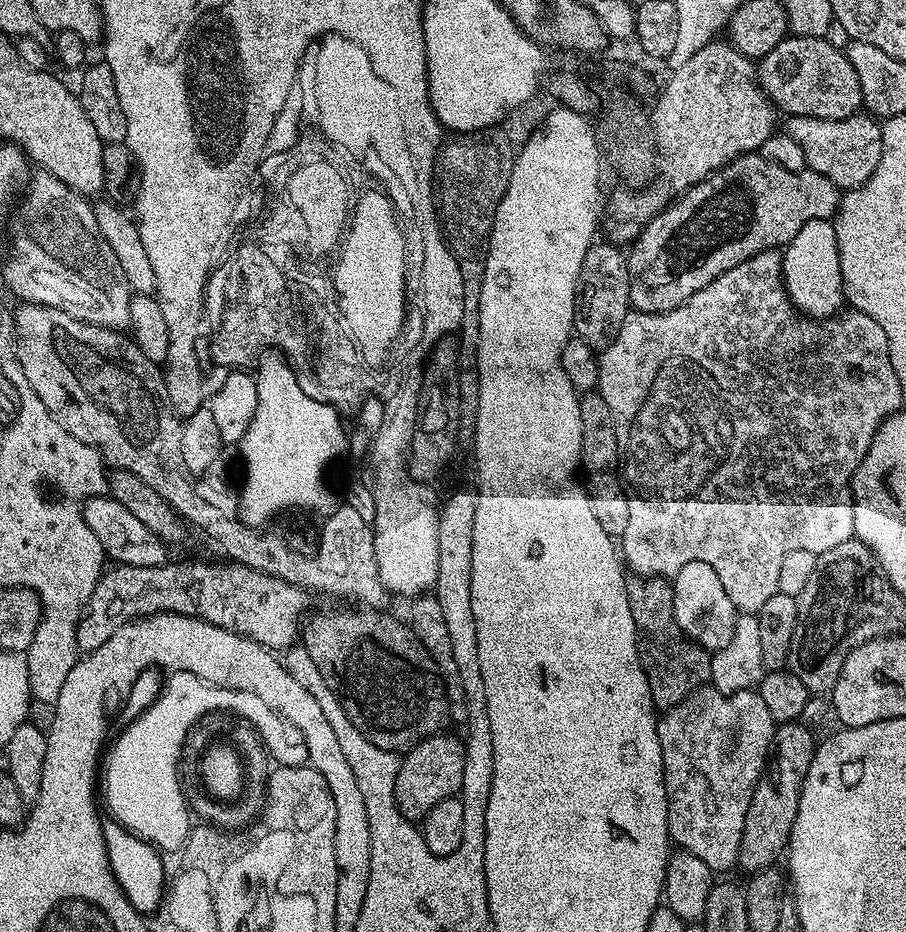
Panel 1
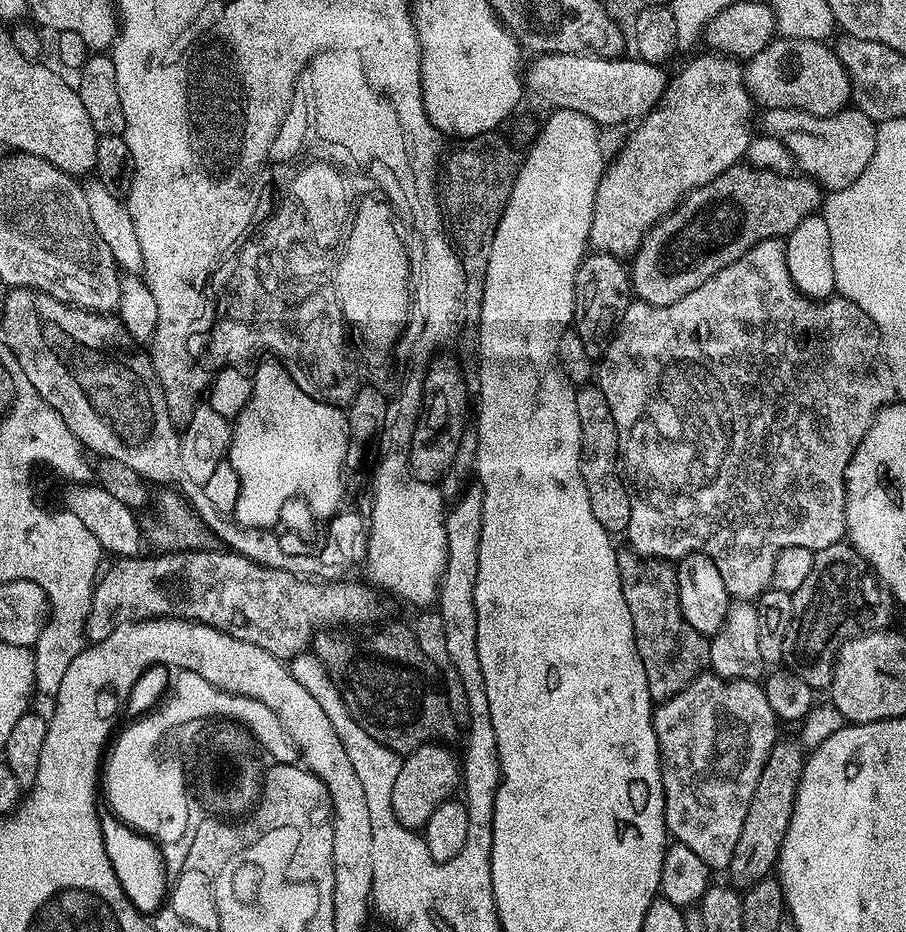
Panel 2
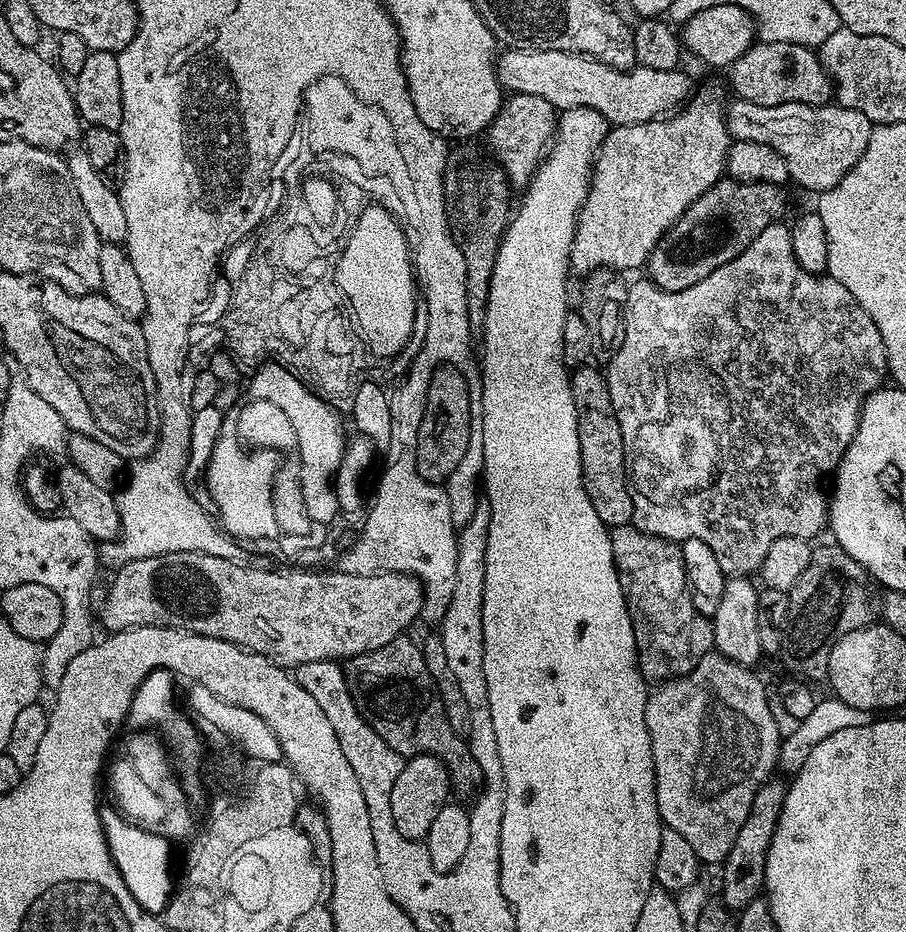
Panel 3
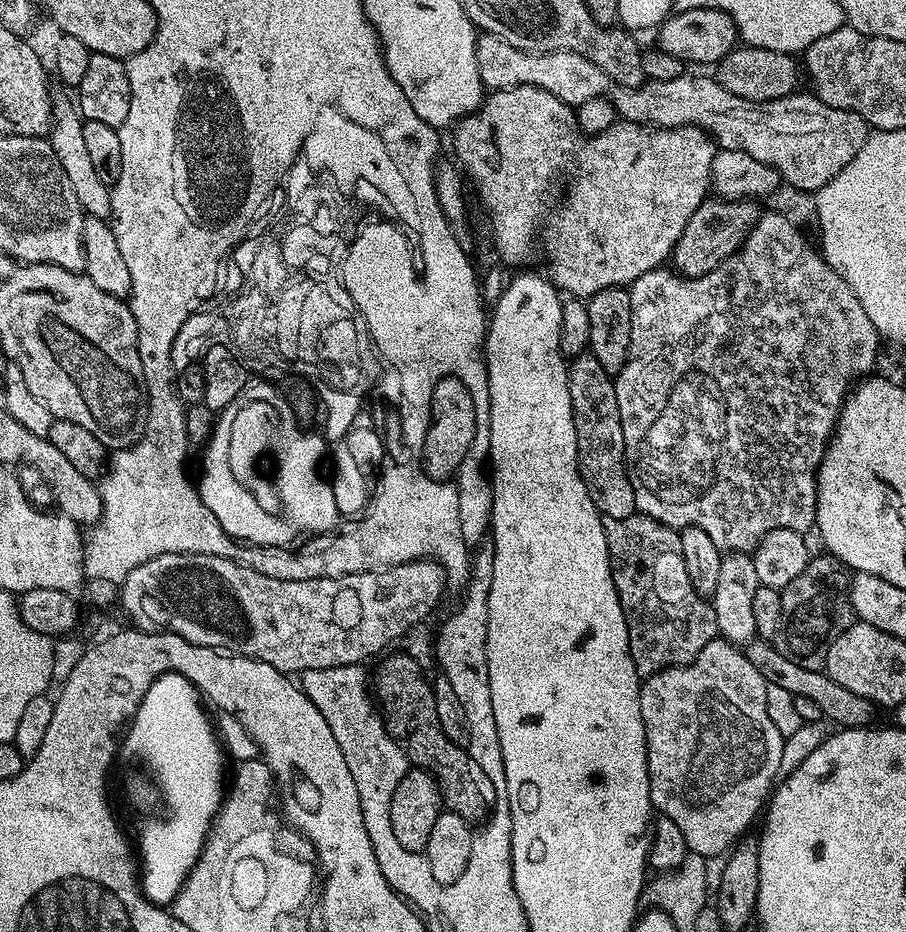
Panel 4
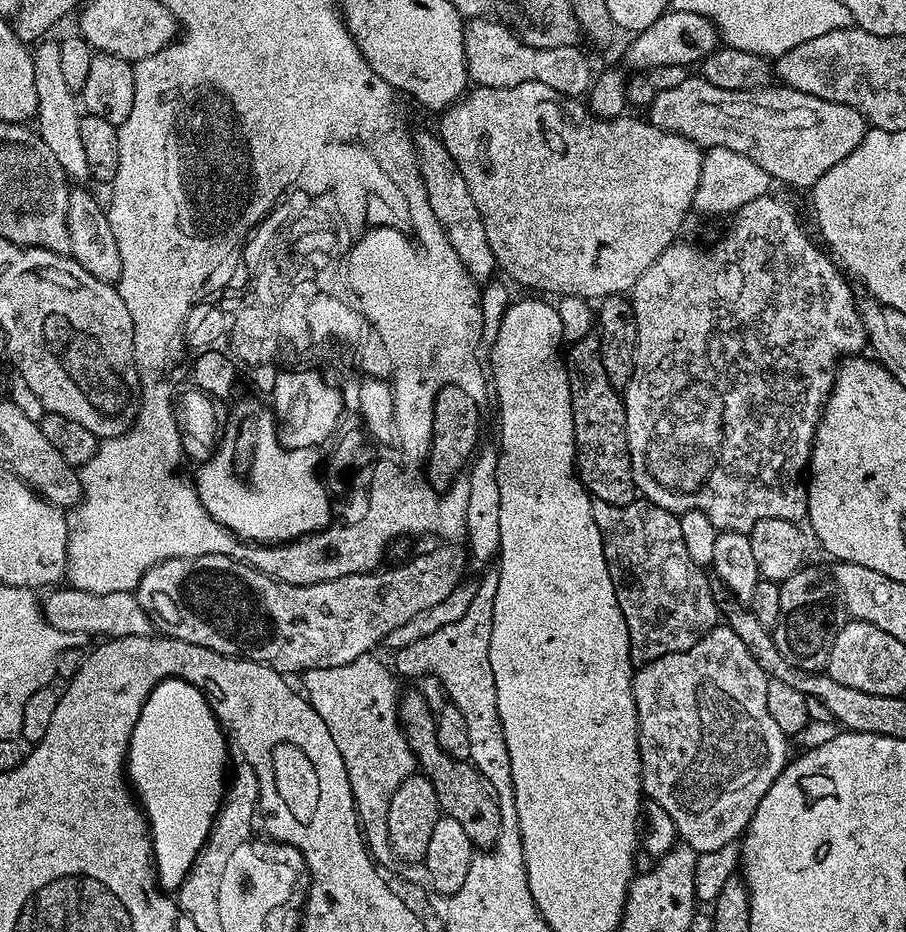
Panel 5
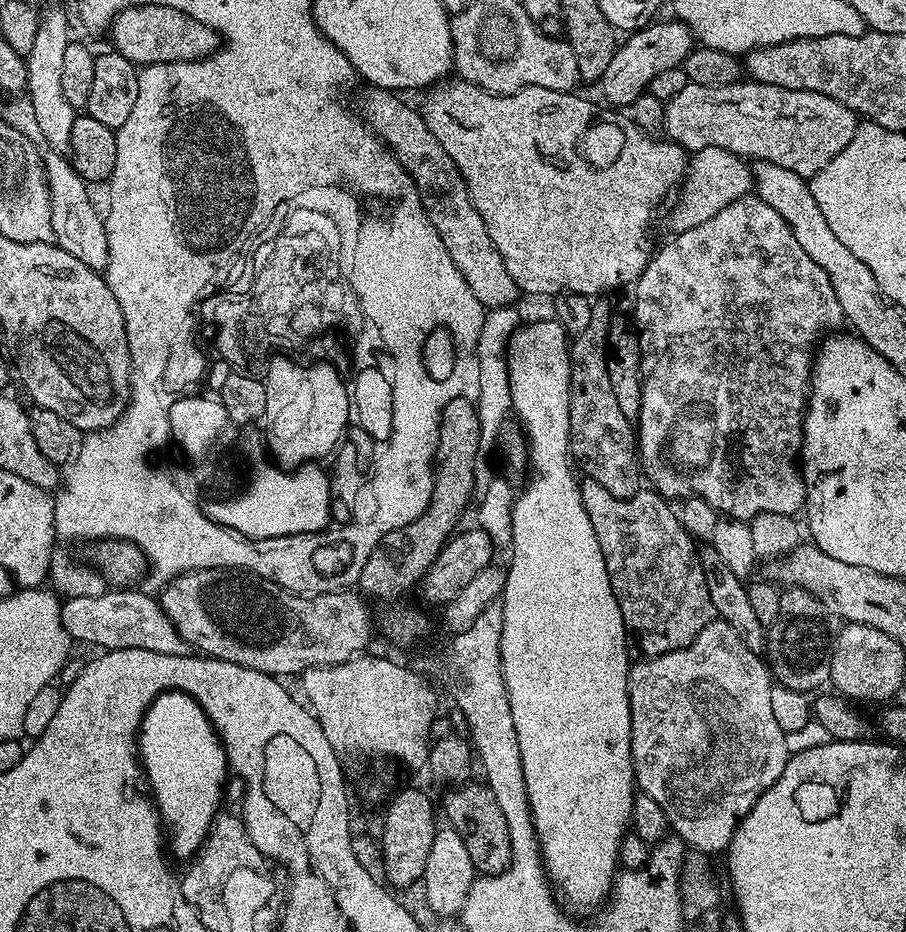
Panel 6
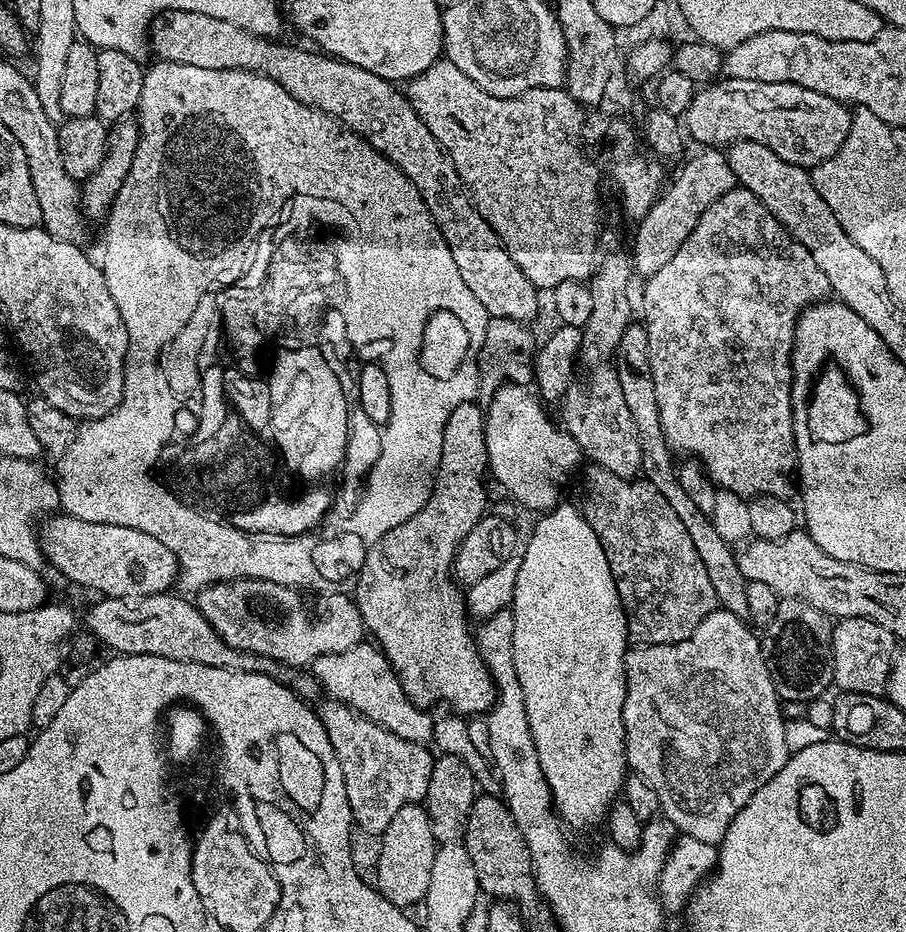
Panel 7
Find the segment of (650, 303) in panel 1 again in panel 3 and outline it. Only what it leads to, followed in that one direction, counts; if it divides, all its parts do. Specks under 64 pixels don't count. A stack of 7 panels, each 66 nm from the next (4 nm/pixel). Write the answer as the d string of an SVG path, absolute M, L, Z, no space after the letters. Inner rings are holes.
M721 178L681 214L676 225L654 246L646 265L647 279L667 292L686 290L694 286L694 282L702 282L702 278L706 278L718 266L726 266L726 262L738 258L738 254L742 254L742 250L746 250L746 246L750 246L750 242L754 242L754 238L758 238L758 234L762 234L766 226L785 219L784 211L788 208L788 196L784 191L779 184L741 184L738 180Z

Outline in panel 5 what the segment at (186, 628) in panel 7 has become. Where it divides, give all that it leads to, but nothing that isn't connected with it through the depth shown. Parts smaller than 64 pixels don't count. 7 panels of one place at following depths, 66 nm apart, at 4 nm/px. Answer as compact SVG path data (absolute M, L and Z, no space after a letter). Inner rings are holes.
M60 586L48 594L42 600L42 615L50 626L54 626L54 630L110 640L153 635L153 617L137 602L133 593L90 594L71 586Z

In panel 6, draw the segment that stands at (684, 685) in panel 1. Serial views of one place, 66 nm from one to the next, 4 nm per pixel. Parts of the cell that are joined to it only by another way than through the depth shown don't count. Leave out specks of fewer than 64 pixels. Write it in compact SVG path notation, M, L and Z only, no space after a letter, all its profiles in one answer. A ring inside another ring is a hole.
M581 479L579 486L582 494L582 506L586 510L586 514L590 514L590 526L594 526L594 534L598 538L598 546L602 546L602 558L606 562L610 586L614 590L614 598L618 602L618 606L622 610L624 627L631 643L634 645L635 651L637 648L640 651L639 655L647 658L649 656L661 656L667 652L690 646L690 642L694 642L694 638L698 638L698 634L702 634L702 630L707 624L717 619L717 615L714 610L714 602L710 602L710 590L706 590L706 574L700 565L697 541L684 528L684 523L680 520L677 509L675 507L672 509L668 505L671 503L655 490L641 490L628 498L614 498L614 494L610 494L610 490L602 490L602 486L598 486L598 482L593 480Z

